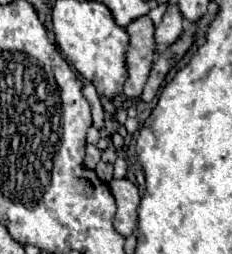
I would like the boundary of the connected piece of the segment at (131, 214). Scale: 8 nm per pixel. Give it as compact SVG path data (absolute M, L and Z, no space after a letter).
M111 179L109 189L117 203L117 213L113 219L113 225L117 233L123 237L133 235L137 227L137 207L139 207L139 191L129 179Z

